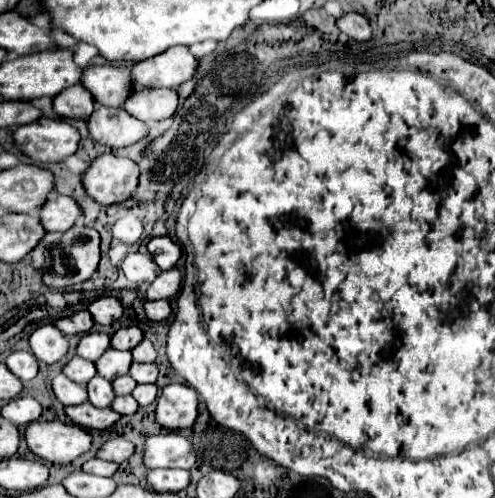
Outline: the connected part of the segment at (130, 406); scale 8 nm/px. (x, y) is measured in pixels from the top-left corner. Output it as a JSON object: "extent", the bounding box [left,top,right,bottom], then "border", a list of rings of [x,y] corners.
{"extent":[112,396,140,414],"border":[[[116,396],[116,400],[112,402],[112,410],[124,414],[134,414],[140,406],[136,404],[136,400],[132,396]]]}

